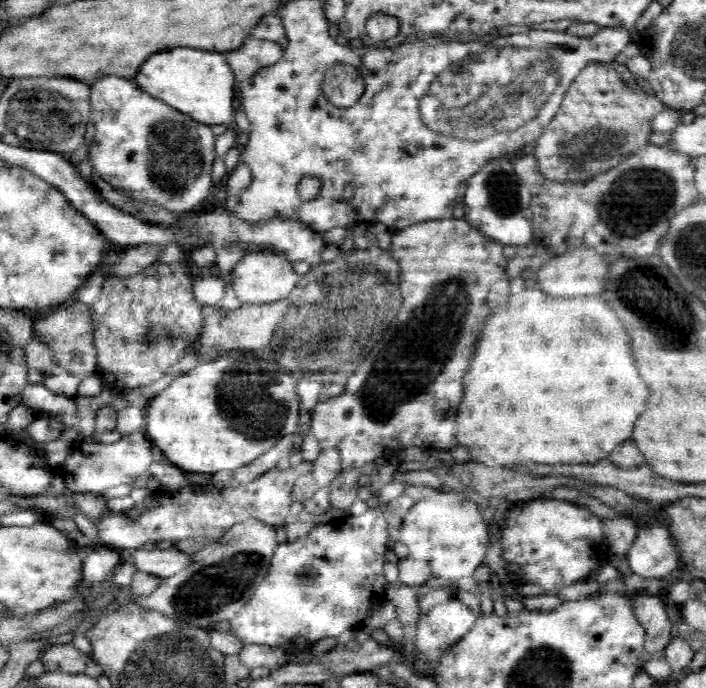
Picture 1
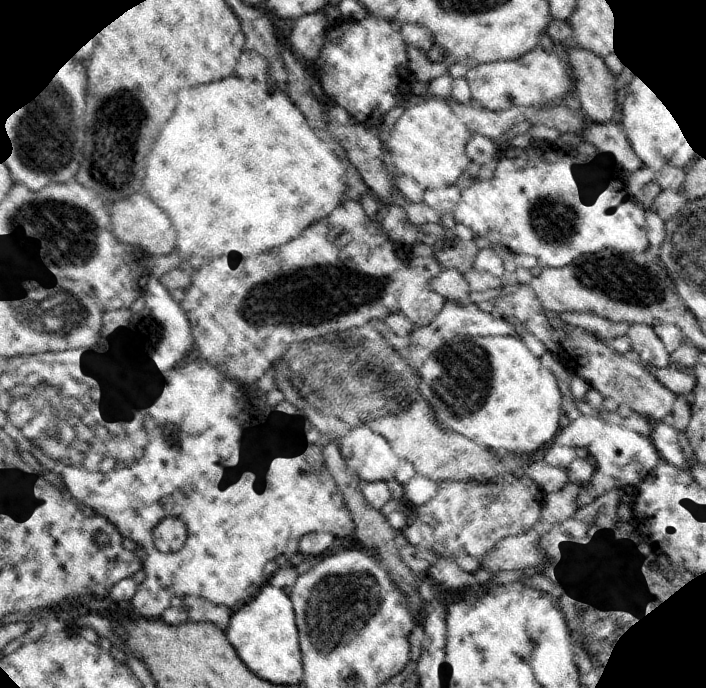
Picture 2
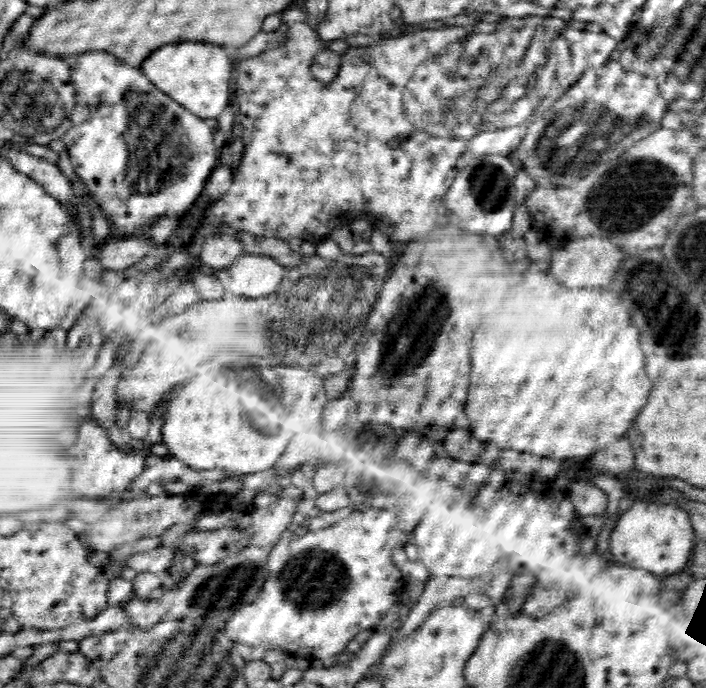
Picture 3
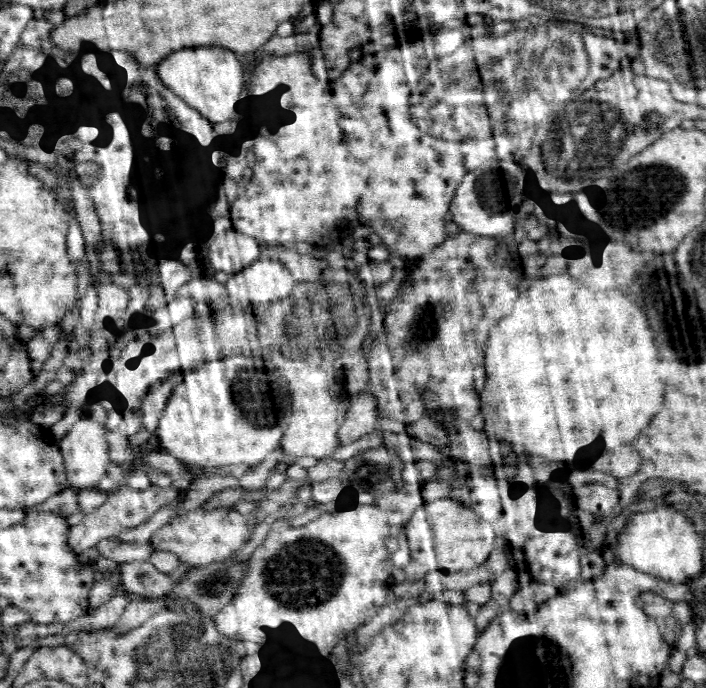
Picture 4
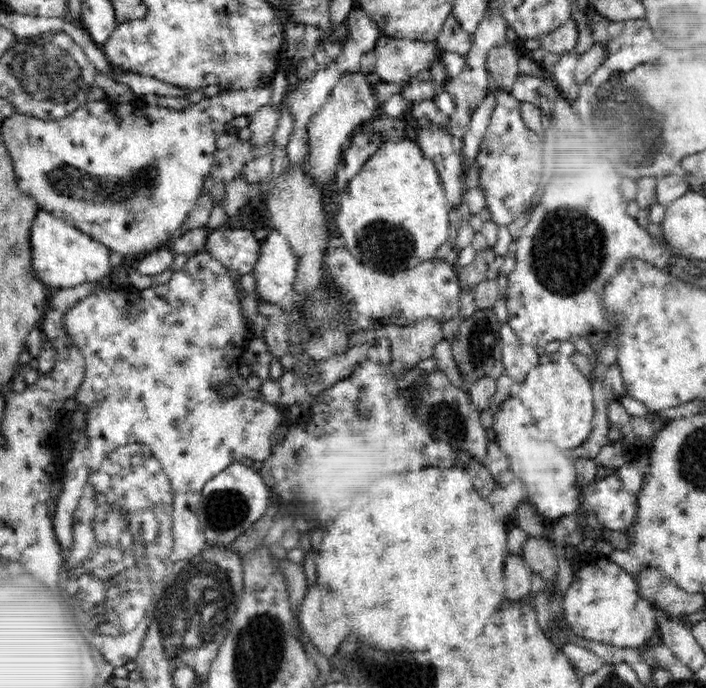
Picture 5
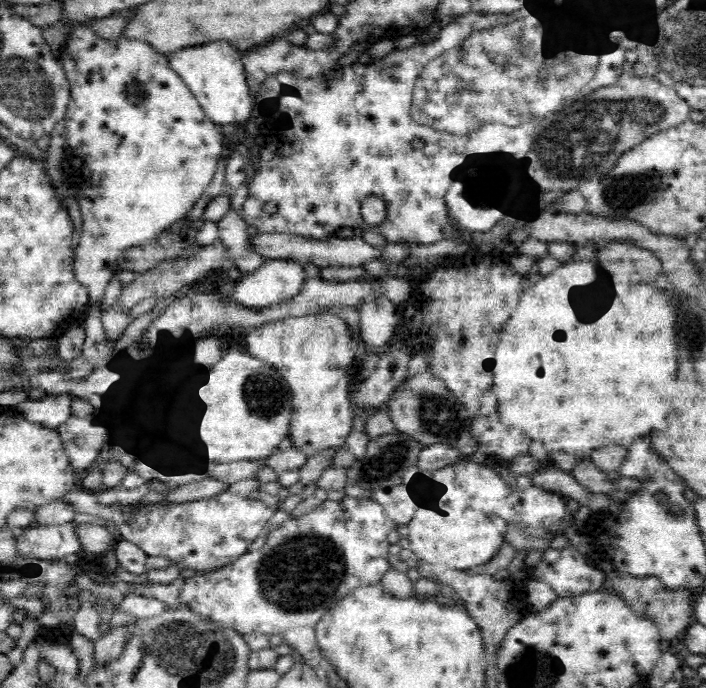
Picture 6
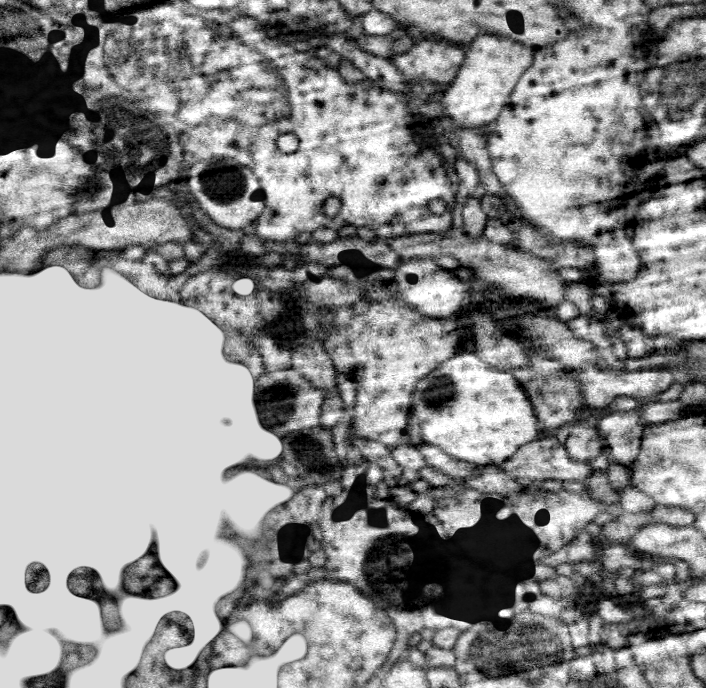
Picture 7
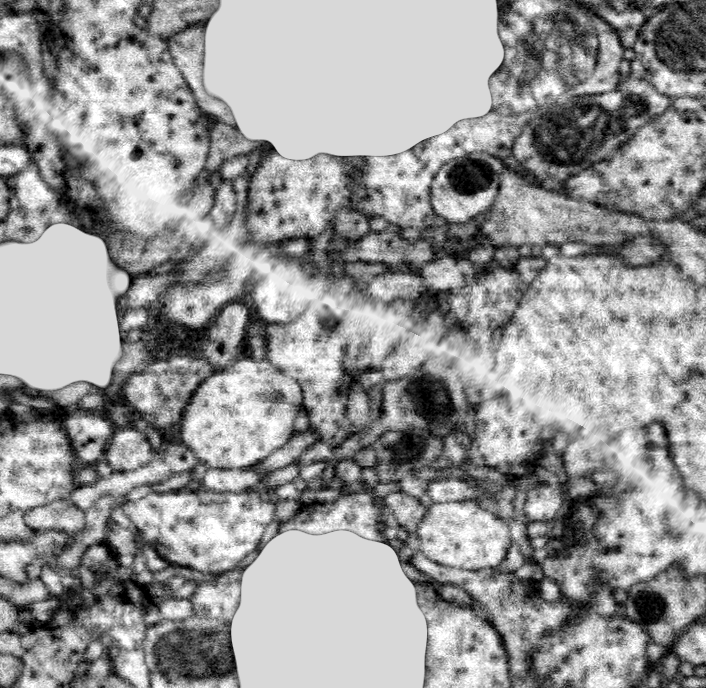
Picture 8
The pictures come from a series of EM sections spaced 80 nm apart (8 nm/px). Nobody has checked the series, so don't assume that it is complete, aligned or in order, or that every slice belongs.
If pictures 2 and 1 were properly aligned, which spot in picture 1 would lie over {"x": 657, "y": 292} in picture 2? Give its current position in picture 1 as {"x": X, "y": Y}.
{"x": 184, "y": 602}

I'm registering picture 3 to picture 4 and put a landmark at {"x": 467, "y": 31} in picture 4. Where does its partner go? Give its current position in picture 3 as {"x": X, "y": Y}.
{"x": 458, "y": 26}

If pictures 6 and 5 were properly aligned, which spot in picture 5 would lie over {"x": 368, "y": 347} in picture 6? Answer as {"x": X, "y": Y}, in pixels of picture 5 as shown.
{"x": 358, "y": 358}

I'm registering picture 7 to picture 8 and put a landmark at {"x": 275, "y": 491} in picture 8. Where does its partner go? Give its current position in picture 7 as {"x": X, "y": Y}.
{"x": 436, "y": 487}

